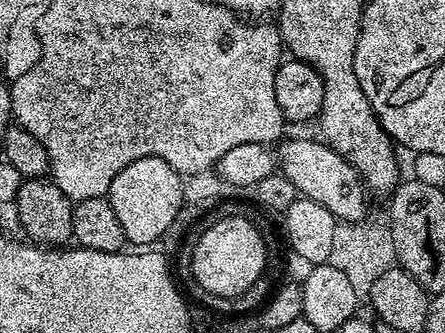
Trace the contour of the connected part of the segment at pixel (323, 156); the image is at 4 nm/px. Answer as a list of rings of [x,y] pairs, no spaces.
[[[289,138],[278,143],[277,162],[281,173],[293,184],[293,188],[302,197],[317,200],[321,208],[329,208],[329,212],[333,212],[337,220],[362,223],[368,217],[366,214],[369,194],[355,167],[322,140],[314,142],[311,138]]]

